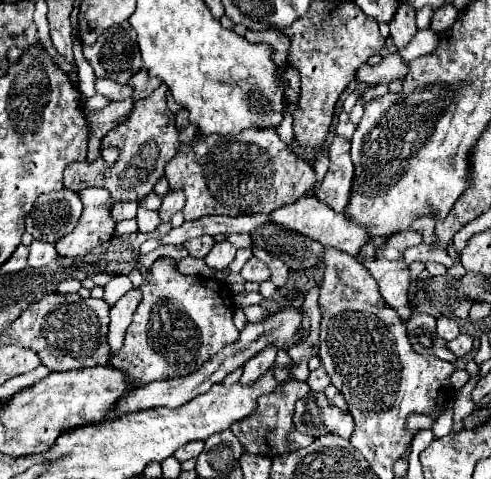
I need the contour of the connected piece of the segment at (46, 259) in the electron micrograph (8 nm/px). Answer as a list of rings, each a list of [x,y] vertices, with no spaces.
[[[33,240],[33,244],[29,246],[29,266],[47,266],[49,262],[53,262],[57,258],[57,252],[55,252],[55,246],[49,244],[49,242],[39,242],[39,240]]]

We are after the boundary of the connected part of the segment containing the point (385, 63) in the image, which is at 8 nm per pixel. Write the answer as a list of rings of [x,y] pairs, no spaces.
[[[387,54],[377,66],[361,66],[355,72],[355,80],[375,86],[375,84],[389,84],[395,78],[403,78],[407,74],[407,62],[399,58],[399,54]]]

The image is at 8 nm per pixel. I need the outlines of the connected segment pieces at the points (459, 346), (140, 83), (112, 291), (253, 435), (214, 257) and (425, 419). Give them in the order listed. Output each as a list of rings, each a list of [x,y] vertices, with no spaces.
[[[461,334],[459,338],[451,340],[449,342],[449,350],[457,356],[457,358],[463,358],[465,354],[469,354],[469,350],[473,348],[473,338],[469,334]]]
[[[141,68],[134,74],[129,80],[129,85],[135,89],[135,92],[133,92],[135,100],[145,98],[149,92],[153,92],[155,86],[157,86],[153,82],[157,82],[157,78],[149,78],[149,74],[145,68]]]
[[[113,276],[107,284],[105,284],[105,294],[103,294],[103,300],[107,302],[107,304],[115,304],[121,296],[125,296],[129,290],[133,288],[133,284],[131,284],[131,280],[127,278],[127,276]]]
[[[289,380],[283,386],[279,386],[279,390],[271,392],[271,394],[259,396],[255,414],[249,414],[247,418],[231,424],[231,432],[239,438],[239,442],[245,448],[245,452],[267,454],[267,456],[277,456],[277,454],[291,452],[287,434],[291,430],[295,430],[293,428],[293,408],[295,408],[295,402],[299,398],[303,398],[307,392],[309,392],[309,386],[305,382],[293,382],[293,380]]]
[[[223,240],[223,242],[217,242],[217,244],[211,248],[211,252],[205,256],[205,262],[207,262],[209,268],[223,270],[223,268],[227,268],[227,266],[233,262],[235,252],[237,252],[237,248],[235,248],[233,244],[229,244],[227,240]]]
[[[411,414],[407,418],[407,426],[411,432],[417,432],[417,430],[423,430],[423,428],[431,428],[435,424],[435,420],[427,414]]]

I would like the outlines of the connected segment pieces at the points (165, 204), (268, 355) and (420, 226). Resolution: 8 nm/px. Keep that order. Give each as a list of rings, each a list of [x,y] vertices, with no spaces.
[[[169,190],[167,196],[163,198],[159,210],[157,210],[161,222],[169,222],[171,216],[177,210],[183,210],[183,206],[185,206],[185,194],[183,194],[183,190]]]
[[[273,346],[265,348],[263,352],[259,352],[255,358],[251,358],[245,366],[243,366],[243,376],[241,376],[241,384],[243,386],[249,386],[251,382],[259,380],[263,374],[267,374],[267,370],[273,366],[277,358],[277,350]]]
[[[421,216],[421,218],[417,218],[417,220],[411,224],[411,228],[415,228],[417,232],[423,232],[423,242],[425,244],[432,245],[437,241],[433,216]]]

